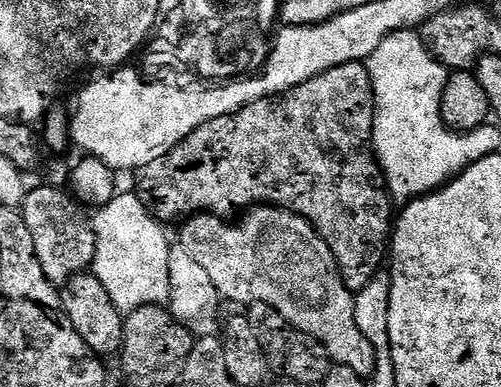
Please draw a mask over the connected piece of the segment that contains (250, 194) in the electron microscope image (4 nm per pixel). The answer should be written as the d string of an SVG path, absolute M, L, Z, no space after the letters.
M342 63L286 93L263 97L237 113L202 123L169 153L138 170L134 192L161 223L197 211L227 218L245 207L279 205L305 217L320 232L340 265L344 282L349 289L359 291L381 272L380 264L385 264L394 228L394 201L372 148L375 114L376 100L367 64Z

